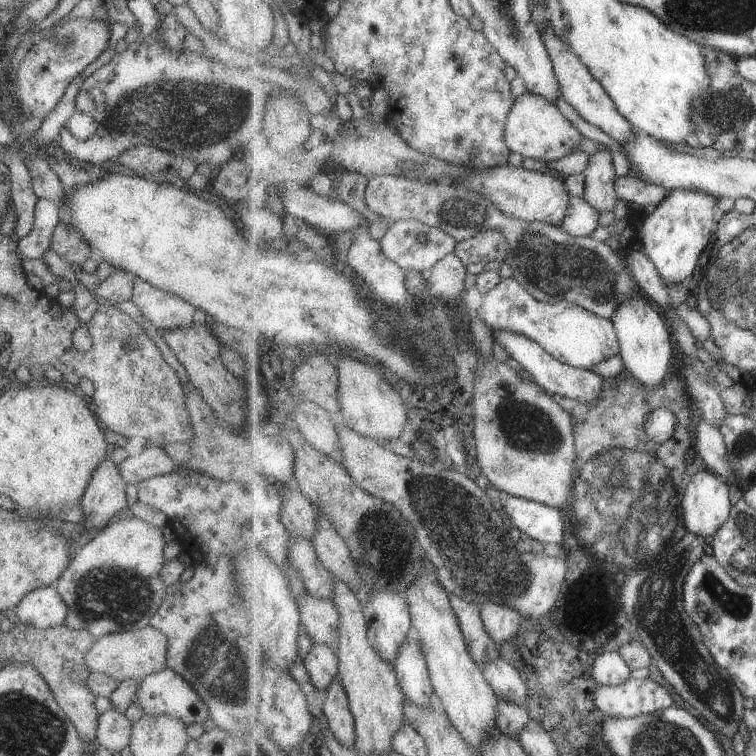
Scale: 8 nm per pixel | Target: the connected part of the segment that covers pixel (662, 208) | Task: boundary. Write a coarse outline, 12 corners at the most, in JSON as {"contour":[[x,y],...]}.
{"contour":[[675,190],[638,226],[667,286],[716,233],[718,201]]}

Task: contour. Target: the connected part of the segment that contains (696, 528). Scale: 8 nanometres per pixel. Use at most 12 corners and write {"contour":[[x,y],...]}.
{"contour":[[703,469],[682,496],[688,533],[712,536],[729,520],[731,486]]}

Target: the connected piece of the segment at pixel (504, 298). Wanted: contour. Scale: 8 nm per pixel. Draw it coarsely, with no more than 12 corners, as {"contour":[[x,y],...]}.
{"contour":[[513,277],[465,307],[590,369],[620,354],[611,319],[537,300]]}

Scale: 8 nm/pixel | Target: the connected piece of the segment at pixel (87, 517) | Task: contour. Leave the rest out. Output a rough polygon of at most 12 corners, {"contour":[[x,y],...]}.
{"contour":[[105,457],[80,502],[83,531],[128,506],[123,478]]}

